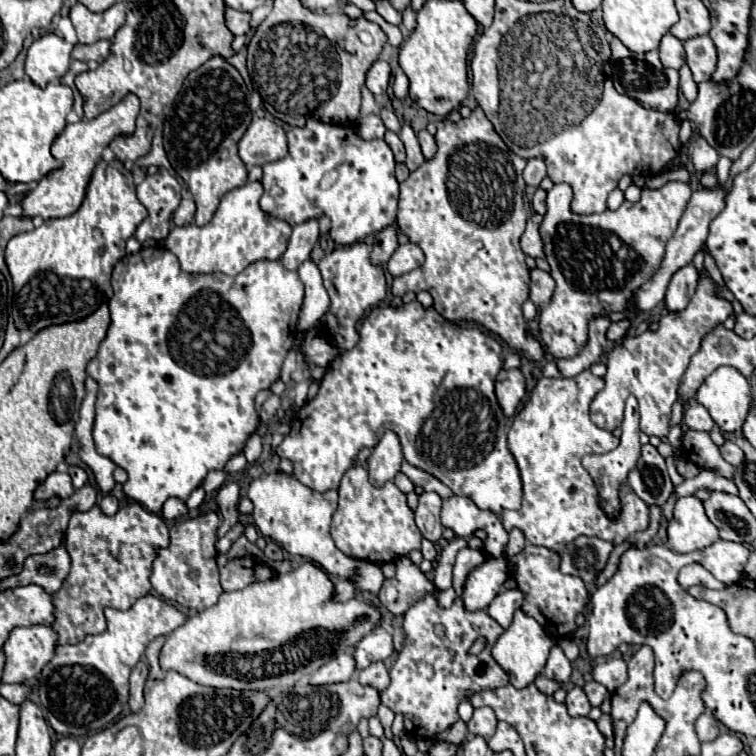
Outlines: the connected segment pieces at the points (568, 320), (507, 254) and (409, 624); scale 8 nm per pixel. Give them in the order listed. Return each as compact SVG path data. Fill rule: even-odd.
M669 181L659 189L643 187L641 199L637 203L623 201L623 205L615 211L607 209L603 213L591 215L577 215L571 211L573 191L567 183L557 183L547 193L547 213L543 215L539 233L545 247L545 257L551 265L551 277L557 281L555 293L551 301L539 313L539 327L541 327L541 341L547 351L553 353L555 359L559 357L573 357L581 351L587 341L587 323L595 315L609 315L613 311L621 311L633 297L633 291L639 289L651 275L659 269L665 243L673 237L677 223L683 215L683 209L689 201L689 183L683 181Z
M479 107L473 109L471 117L457 123L451 119L439 121L435 141L435 157L427 159L401 183L397 215L399 229L409 237L409 241L417 243L423 249L425 263L407 275L395 277L391 291L395 297L403 297L407 291L429 291L435 301L437 313L445 319L475 321L491 333L499 335L511 349L525 355L527 359L543 361L543 345L529 335L527 321L521 313L523 301L529 299L529 267L519 247L519 237L531 213L523 181L523 169L527 161L515 155L503 143L503 139L495 133L491 121Z
M427 595L423 601L417 601L407 609L403 625L405 647L399 653L395 665L389 669L391 683L381 693L381 703L387 705L393 713L401 713L405 721L411 723L407 731L411 737L433 739L435 735L449 729L459 719L457 705L465 693L495 689L509 683L507 673L491 657L491 645L495 643L495 637L499 637L503 627L495 623L495 619L487 615L487 611L465 611L459 597L447 611L439 607L431 595ZM479 637L485 637L487 645L485 651L477 655L477 659L489 667L483 673L479 671L471 675L451 675L455 657L461 651L467 651Z

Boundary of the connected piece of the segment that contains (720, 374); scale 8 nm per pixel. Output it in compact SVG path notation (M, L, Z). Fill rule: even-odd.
M719 367L703 379L695 399L727 433L739 431L751 405L751 385L735 367Z

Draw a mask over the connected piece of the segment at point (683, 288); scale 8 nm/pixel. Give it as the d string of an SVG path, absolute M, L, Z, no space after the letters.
M689 263L683 269L673 273L669 287L667 287L667 293L665 293L665 307L669 311L681 311L687 307L687 303L695 295L697 277L699 277L699 273L693 263Z

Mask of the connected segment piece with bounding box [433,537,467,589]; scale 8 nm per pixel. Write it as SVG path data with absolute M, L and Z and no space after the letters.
M457 537L457 539L449 541L443 547L443 551L439 553L439 557L435 561L435 579L433 579L433 583L439 589L449 589L451 587L451 571L453 571L453 565L455 565L455 555L463 547L467 547L467 541Z

